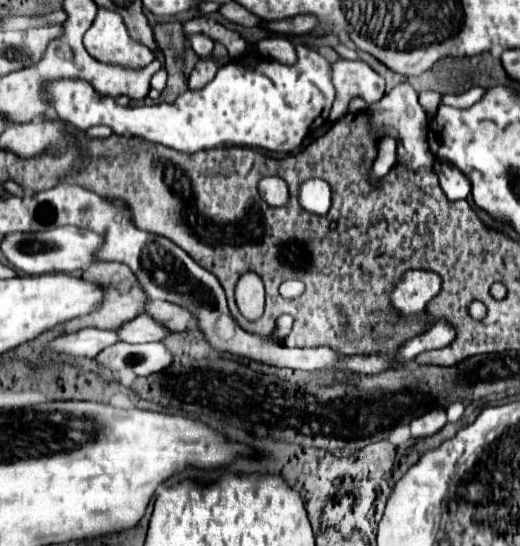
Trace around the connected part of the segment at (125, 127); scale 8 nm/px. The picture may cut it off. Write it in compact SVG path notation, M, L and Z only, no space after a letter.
M296 45L298 62L294 66L276 60L258 58L256 68L242 68L232 60L222 66L216 78L202 90L184 92L174 104L152 104L138 108L118 106L114 98L100 98L84 80L50 82L48 92L56 114L74 124L80 132L90 126L104 124L116 134L138 136L142 140L194 154L216 146L252 146L270 152L294 152L300 148L306 134L320 128L328 120L334 102L334 86L330 63L315 49Z

